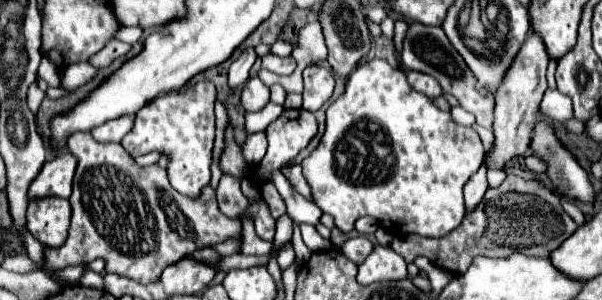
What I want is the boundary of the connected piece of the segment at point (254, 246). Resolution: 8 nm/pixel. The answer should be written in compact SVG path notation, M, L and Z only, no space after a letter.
M251 219L242 222L243 243L241 253L245 255L267 255L272 250L273 242L260 239L254 229Z

